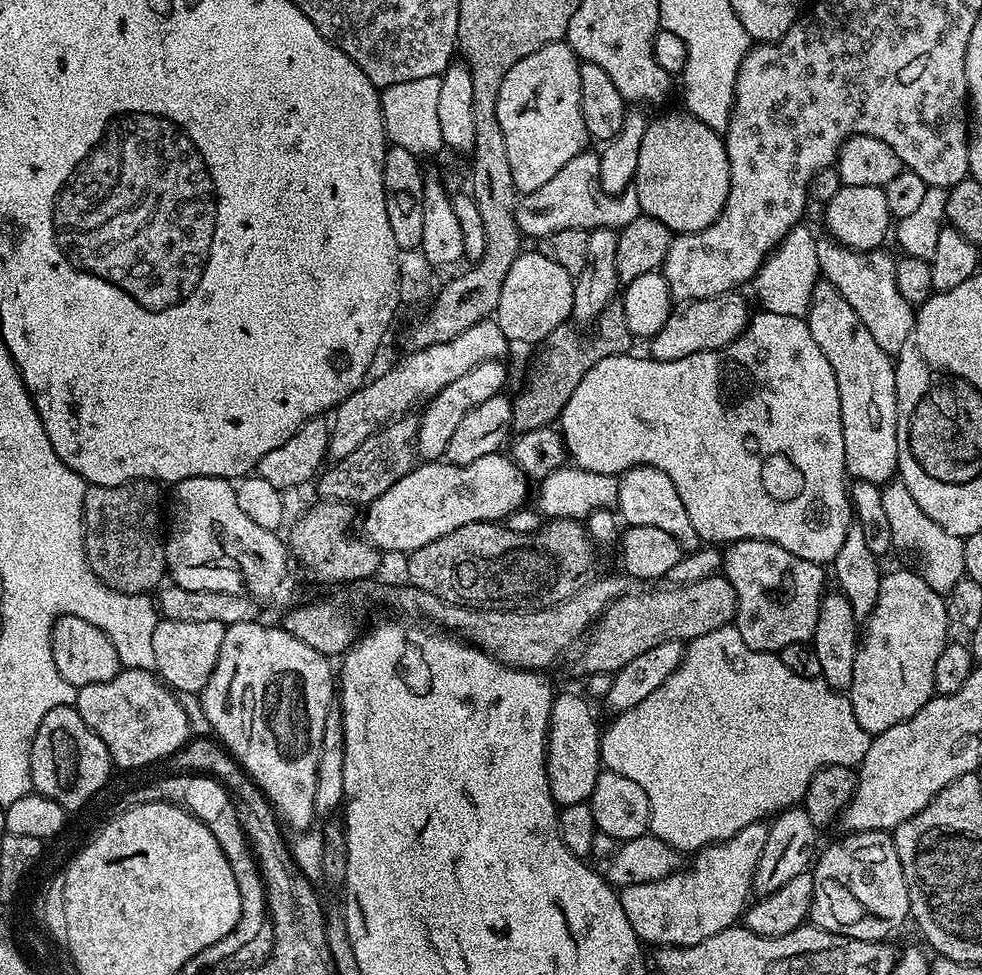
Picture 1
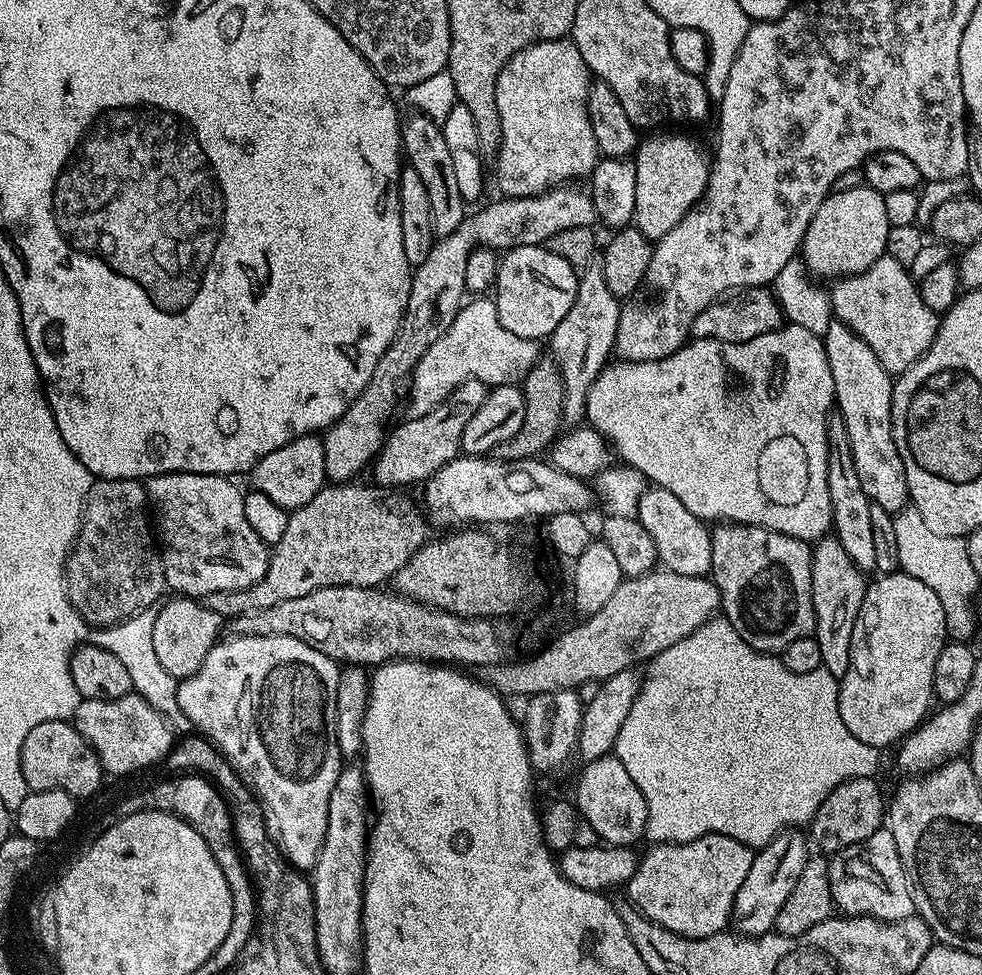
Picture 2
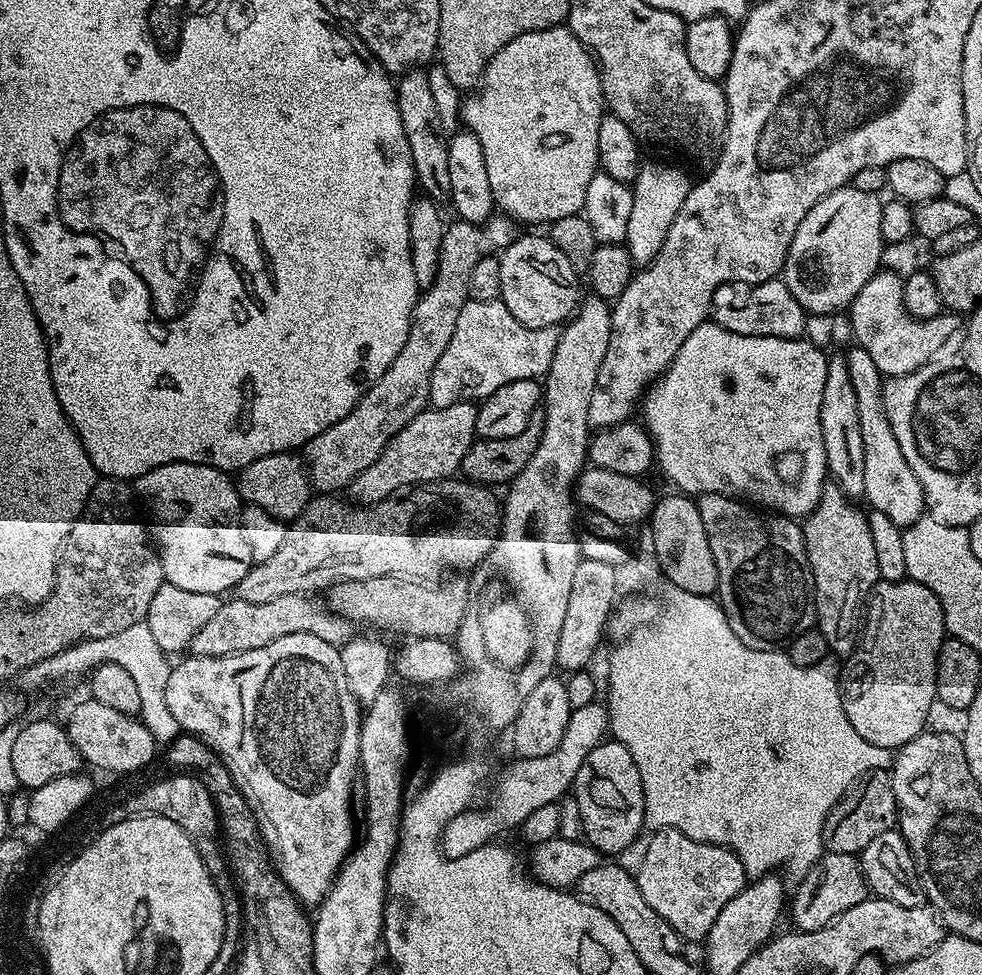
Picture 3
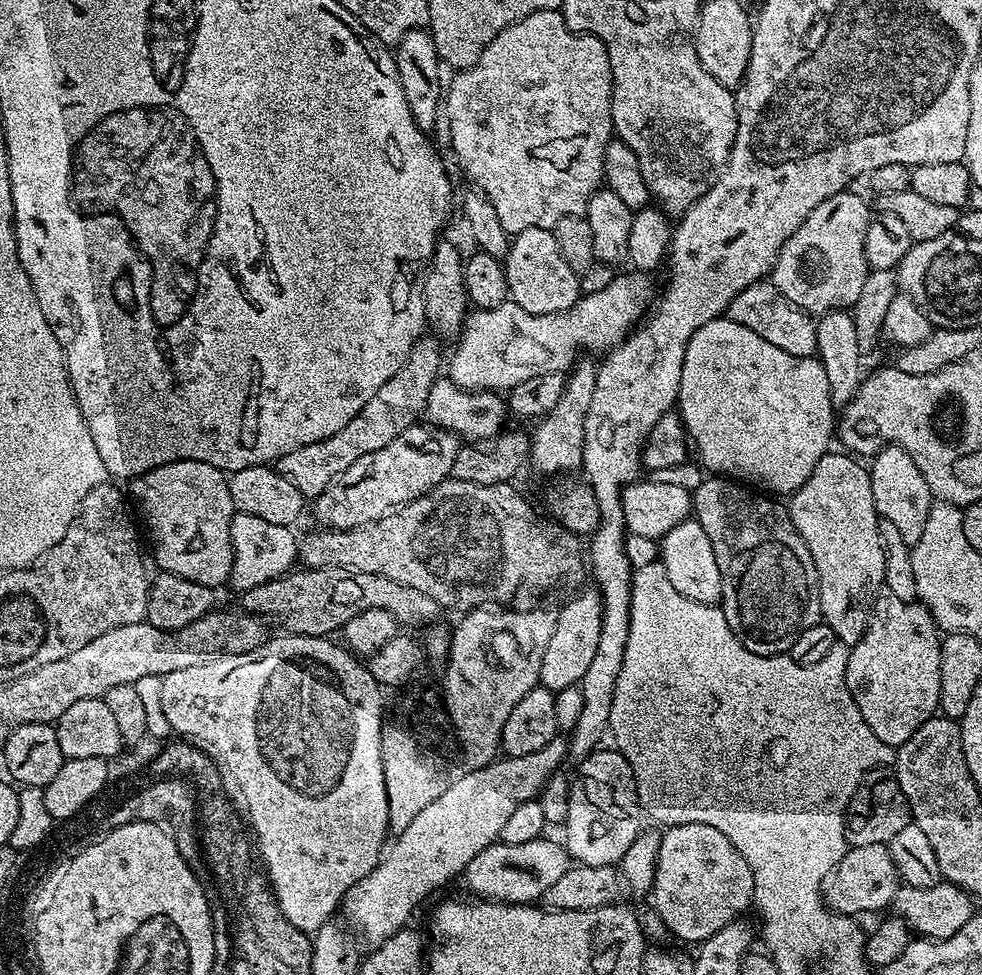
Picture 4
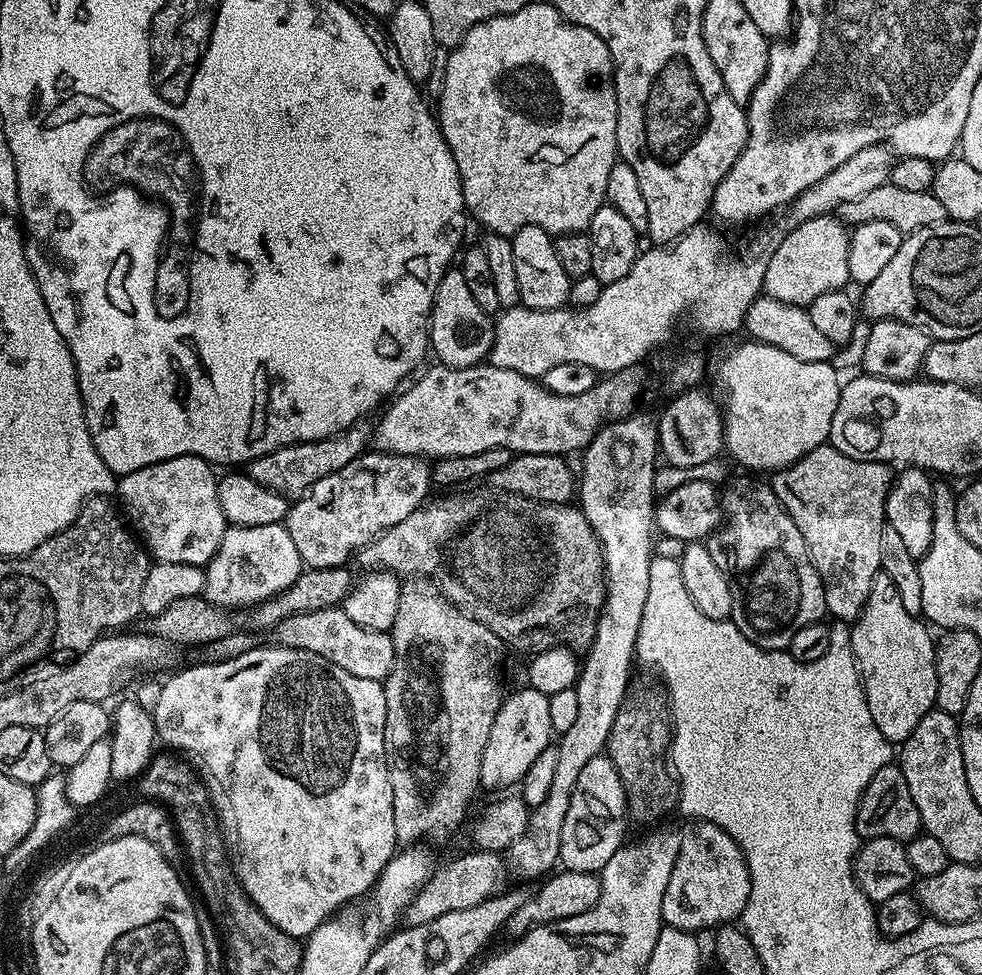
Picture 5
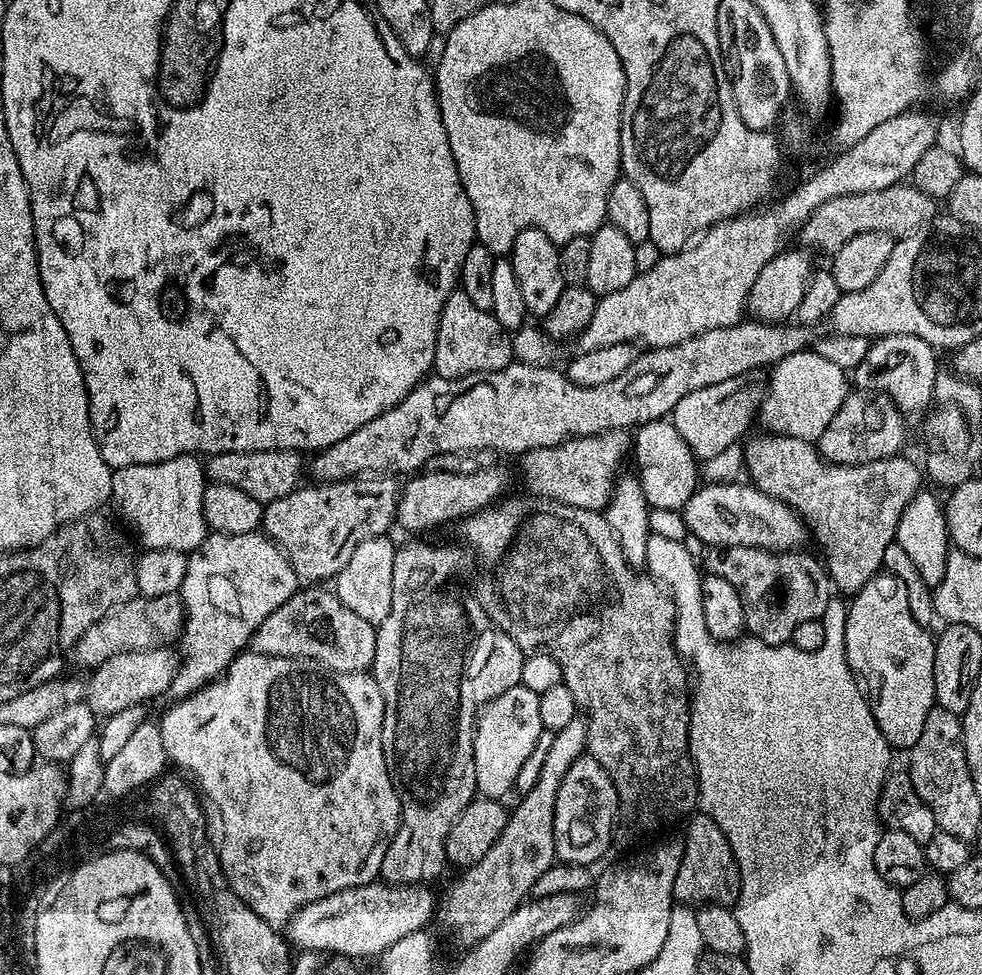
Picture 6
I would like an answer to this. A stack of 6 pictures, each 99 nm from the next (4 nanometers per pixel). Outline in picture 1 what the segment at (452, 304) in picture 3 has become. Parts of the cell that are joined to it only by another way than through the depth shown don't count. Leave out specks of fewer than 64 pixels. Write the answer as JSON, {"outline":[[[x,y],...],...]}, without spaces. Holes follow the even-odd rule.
{"outline":[[[585,150],[570,158],[550,182],[538,186],[538,190],[519,197],[516,206],[516,221],[525,237],[539,238],[558,234],[558,230],[571,228],[615,228],[617,230],[630,226],[634,218],[642,215],[635,191],[629,190],[618,196],[611,196],[602,190],[598,174],[599,155],[595,151]]]}

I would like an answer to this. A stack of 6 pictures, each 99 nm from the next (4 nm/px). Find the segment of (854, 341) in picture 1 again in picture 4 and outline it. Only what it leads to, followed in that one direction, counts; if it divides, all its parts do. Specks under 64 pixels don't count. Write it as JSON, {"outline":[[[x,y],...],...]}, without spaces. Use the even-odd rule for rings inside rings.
{"outline":[[[889,444],[880,449],[870,460],[870,471],[872,473],[872,489],[874,490],[874,502],[876,513],[881,520],[890,522],[902,537],[902,542],[913,545],[922,538],[922,529],[926,526],[926,518],[930,514],[930,506],[934,497],[922,470],[897,444]]]}

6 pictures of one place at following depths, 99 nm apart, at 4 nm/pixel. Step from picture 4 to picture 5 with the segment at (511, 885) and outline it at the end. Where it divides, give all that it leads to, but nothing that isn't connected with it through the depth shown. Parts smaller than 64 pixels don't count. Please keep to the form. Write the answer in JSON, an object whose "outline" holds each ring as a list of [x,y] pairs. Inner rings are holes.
{"outline":[[[471,851],[454,857],[449,864],[441,863],[435,869],[407,906],[406,920],[409,925],[434,922],[434,918],[439,918],[452,910],[465,910],[478,906],[478,902],[486,902],[486,898],[495,896],[505,887],[505,857],[498,852]]]}

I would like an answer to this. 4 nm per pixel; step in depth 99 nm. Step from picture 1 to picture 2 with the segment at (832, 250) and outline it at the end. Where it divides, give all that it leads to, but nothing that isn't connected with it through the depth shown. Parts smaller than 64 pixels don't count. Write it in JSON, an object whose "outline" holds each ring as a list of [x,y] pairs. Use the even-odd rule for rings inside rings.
{"outline":[[[885,254],[856,276],[842,276],[830,288],[832,315],[841,320],[874,354],[890,374],[905,372],[926,354],[940,329],[940,316],[922,302],[911,271],[893,254]]]}

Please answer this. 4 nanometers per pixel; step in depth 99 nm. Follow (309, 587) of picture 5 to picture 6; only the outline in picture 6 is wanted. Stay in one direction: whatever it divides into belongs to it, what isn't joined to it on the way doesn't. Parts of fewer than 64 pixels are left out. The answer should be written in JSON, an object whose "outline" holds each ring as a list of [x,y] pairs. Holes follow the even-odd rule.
{"outline":[[[179,592],[161,596],[137,594],[133,600],[114,606],[114,610],[110,610],[102,618],[98,618],[94,626],[87,628],[72,647],[70,659],[78,667],[91,670],[106,662],[106,658],[114,658],[114,654],[145,652],[175,645],[183,630],[184,604],[180,601]]]}

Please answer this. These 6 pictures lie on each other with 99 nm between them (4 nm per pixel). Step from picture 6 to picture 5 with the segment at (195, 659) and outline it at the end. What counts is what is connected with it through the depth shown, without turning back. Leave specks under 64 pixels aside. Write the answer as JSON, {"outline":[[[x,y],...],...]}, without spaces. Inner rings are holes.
{"outline":[[[283,523],[270,526],[228,526],[214,558],[204,568],[205,600],[220,608],[243,610],[289,588],[300,577],[298,546]]]}

